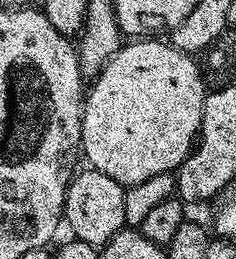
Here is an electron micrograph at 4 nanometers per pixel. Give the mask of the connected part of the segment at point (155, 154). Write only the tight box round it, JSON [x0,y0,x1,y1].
[80,37,206,187]

